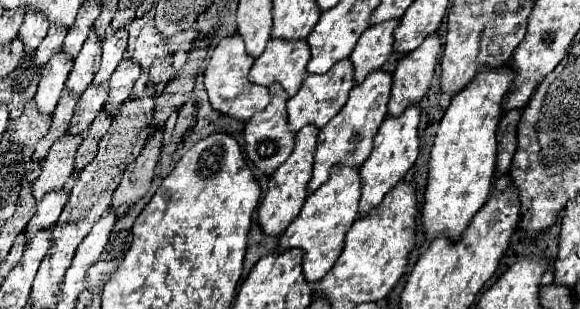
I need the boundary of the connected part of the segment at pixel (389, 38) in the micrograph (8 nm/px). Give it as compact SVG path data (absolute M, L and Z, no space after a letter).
M387 20L367 28L357 40L351 62L355 66L355 82L363 82L365 76L373 70L379 70L393 52L393 30L399 26L399 20Z

